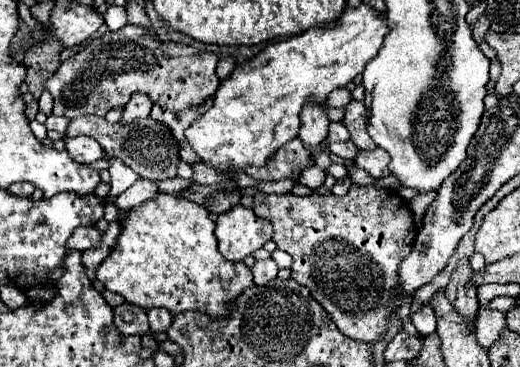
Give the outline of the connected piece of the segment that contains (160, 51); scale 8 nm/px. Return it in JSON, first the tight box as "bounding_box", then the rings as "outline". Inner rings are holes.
{"bounding_box":[46,24,220,118],"outline":[[[126,24],[118,32],[106,32],[104,36],[94,38],[84,50],[64,60],[52,78],[48,78],[46,90],[54,98],[54,116],[66,118],[86,114],[104,116],[112,108],[124,108],[126,102],[130,102],[130,94],[136,92],[150,96],[162,110],[182,112],[202,106],[216,94],[220,86],[216,64],[218,56],[212,52],[198,54],[192,46],[162,42],[152,36],[150,30]]]}

